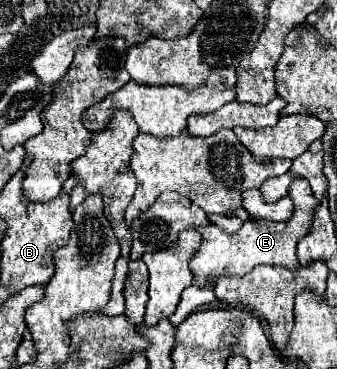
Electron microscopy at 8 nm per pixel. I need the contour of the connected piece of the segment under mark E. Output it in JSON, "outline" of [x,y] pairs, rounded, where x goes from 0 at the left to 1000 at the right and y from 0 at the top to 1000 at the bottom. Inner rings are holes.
{"outline":[[[902,482],[872,488],[872,499],[855,515],[861,537],[872,542],[872,585],[855,602],[801,602],[801,596],[736,596],[700,634],[671,634],[647,612],[617,607],[588,618],[599,634],[599,661],[582,678],[582,688],[564,705],[564,732],[576,743],[582,775],[617,775],[617,759],[647,759],[653,748],[724,748],[766,715],[801,715],[801,721],[837,721],[849,732],[878,737],[890,715],[878,710],[881,661],[890,645],[902,645],[926,623],[926,585],[932,564],[950,553],[914,493]]]}

